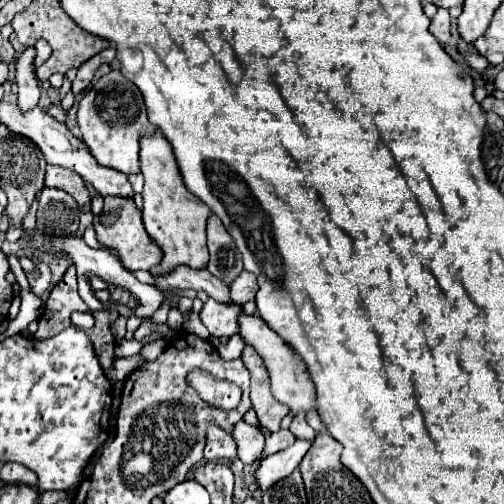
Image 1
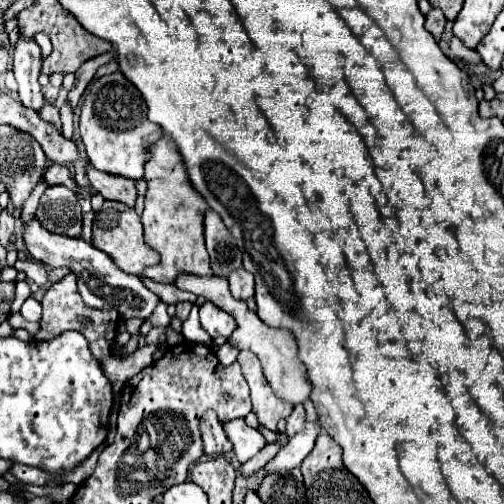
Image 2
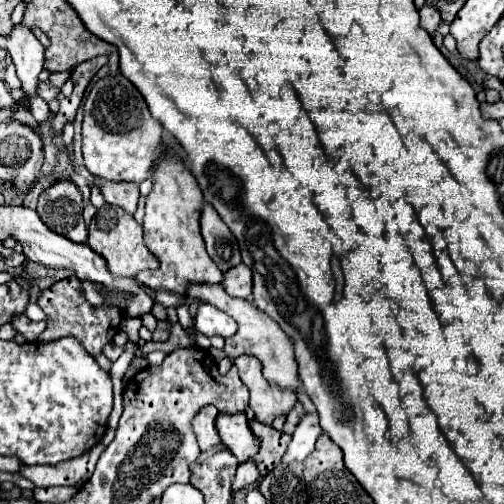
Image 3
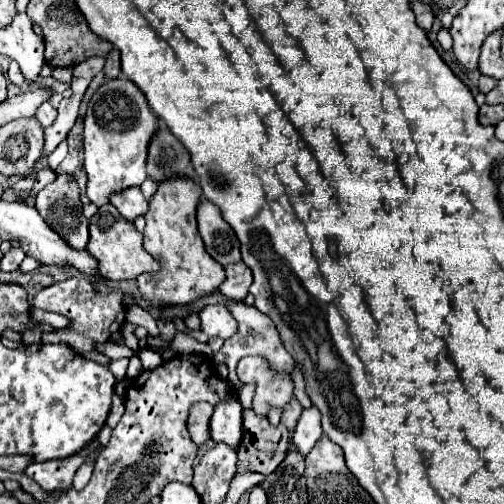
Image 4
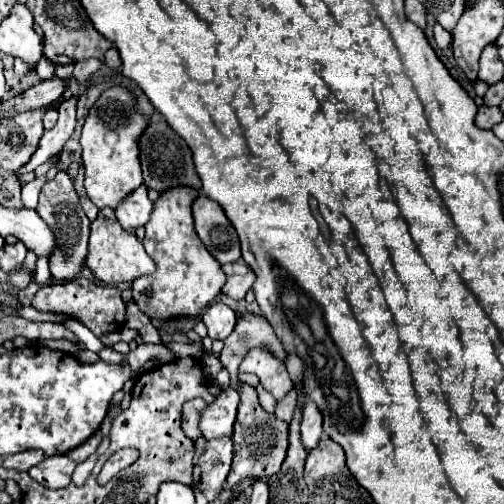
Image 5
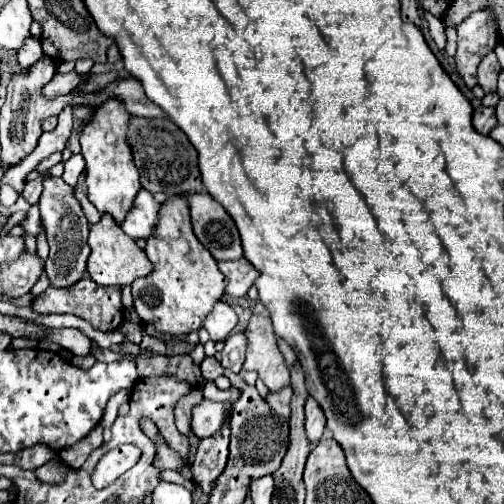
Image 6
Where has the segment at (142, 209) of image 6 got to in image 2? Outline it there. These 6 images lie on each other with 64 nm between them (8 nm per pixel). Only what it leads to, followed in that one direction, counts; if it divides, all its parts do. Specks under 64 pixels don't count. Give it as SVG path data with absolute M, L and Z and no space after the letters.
M86 160L86 174L88 174L88 180L90 180L92 188L98 194L102 194L106 200L118 200L118 202L124 202L128 206L134 206L136 188L134 188L132 180L128 180L124 176L100 172L88 160Z

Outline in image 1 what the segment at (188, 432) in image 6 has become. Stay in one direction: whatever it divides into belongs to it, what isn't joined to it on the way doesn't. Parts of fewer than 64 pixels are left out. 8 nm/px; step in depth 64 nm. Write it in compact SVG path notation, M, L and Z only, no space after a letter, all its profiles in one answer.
M210 428L208 430L208 440L204 448L204 458L206 460L238 460L238 448L232 436L226 432L220 432L220 428Z

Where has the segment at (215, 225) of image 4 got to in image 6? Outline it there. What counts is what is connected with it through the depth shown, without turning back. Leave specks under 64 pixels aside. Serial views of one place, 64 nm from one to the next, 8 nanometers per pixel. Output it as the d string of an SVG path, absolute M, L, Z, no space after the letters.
M208 192L188 194L192 228L196 238L210 250L210 254L220 260L238 260L242 258L240 236L234 226L234 220Z

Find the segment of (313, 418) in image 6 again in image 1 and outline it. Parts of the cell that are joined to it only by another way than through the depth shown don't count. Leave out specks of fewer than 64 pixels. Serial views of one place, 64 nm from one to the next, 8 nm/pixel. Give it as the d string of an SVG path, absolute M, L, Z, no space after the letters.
M296 440L290 448L266 456L260 462L260 466L258 466L256 474L254 474L256 476L256 486L264 492L270 486L274 486L276 482L290 476L300 466L300 462L306 456L306 452L310 450L310 446L312 444L306 442L306 440Z

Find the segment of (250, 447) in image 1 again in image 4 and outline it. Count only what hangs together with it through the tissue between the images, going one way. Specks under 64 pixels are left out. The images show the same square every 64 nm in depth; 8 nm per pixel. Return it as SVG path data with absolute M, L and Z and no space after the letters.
M228 400L228 404L216 404L216 412L212 414L212 440L224 442L232 450L242 446L244 426L242 426L242 406L236 400Z

